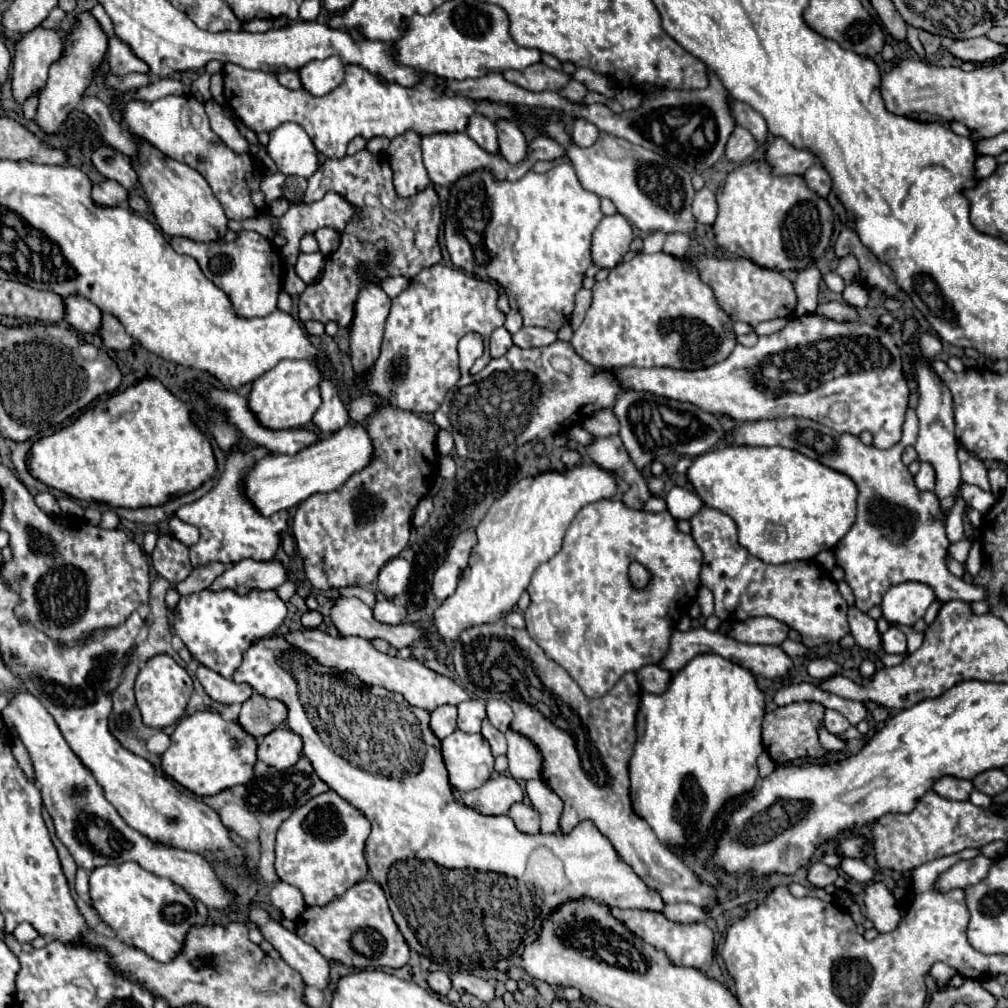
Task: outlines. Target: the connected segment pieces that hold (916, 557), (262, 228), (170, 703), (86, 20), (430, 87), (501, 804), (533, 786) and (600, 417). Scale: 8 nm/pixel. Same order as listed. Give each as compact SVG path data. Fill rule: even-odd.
M779 418L779 420L759 420L743 422L737 430L725 436L727 444L749 444L749 446L783 446L801 452L803 456L823 462L827 468L841 472L853 480L857 486L857 520L851 530L833 548L837 566L845 572L845 582L855 594L855 606L863 612L877 606L885 590L901 582L921 582L935 590L939 602L963 600L975 602L987 596L985 588L969 584L955 578L945 564L945 554L949 540L945 536L945 526L939 520L939 502L935 494L919 496L913 476L901 462L903 444L895 444L889 450L879 450L873 444L865 446L853 434L835 434L831 428L805 420L805 418ZM897 514L911 516L911 528L905 528Z
M325 194L325 198L313 202L313 204L307 204L307 202L301 202L301 204L291 204L291 208L285 212L285 216L279 216L279 218L273 218L273 216L259 216L259 218L251 218L251 220L244 221L234 221L229 220L228 228L229 230L239 232L241 228L247 228L247 230L252 230L263 234L265 238L273 238L275 234L281 234L287 244L285 244L285 260L287 264L295 264L297 260L297 254L299 254L299 240L305 236L305 234L313 234L315 230L327 226L327 228L333 228L333 230L343 230L347 220L353 216L353 206L349 202L345 202L339 194Z
M167 654L153 656L141 666L137 674L137 682L135 682L137 708L143 716L143 724L149 728L165 728L175 724L183 716L191 694L193 694L193 682L189 674Z
M81 14L77 18L77 26L73 28L69 36L69 44L63 52L63 56L51 66L47 86L39 94L39 106L35 122L45 134L57 134L69 112L79 104L81 94L85 92L87 84L93 80L93 70L105 60L107 54L107 38L99 26L99 22L93 18L93 14Z
M237 64L223 66L225 78L225 98L235 110L239 120L253 132L271 132L283 122L295 122L313 140L315 148L327 158L343 158L349 140L361 136L371 140L375 136L385 136L393 140L405 132L417 132L419 136L433 136L441 132L465 132L471 116L481 114L491 122L497 120L517 120L517 112L505 104L489 100L471 100L463 96L447 96L445 80L435 74L421 74L415 86L401 86L383 80L379 74L371 74L365 68L351 64L345 68L345 80L333 92L315 98L305 90L289 90L277 82L277 76L261 70L247 70Z
M499 774L493 776L487 784L477 790L463 794L463 802L469 808L475 808L479 814L485 816L501 816L507 814L509 808L517 802L523 802L525 794L515 778Z
M527 780L527 796L533 808L541 814L541 832L557 834L559 832L559 816L563 804L559 796L543 782L543 780Z
M605 408L605 410L599 410L595 414L591 414L585 422L583 422L585 430L591 432L595 438L607 438L607 436L613 436L619 432L619 422L617 418L613 416L611 408Z

